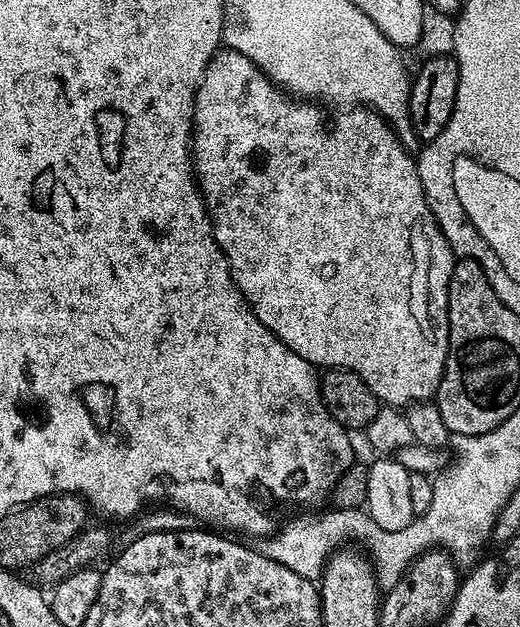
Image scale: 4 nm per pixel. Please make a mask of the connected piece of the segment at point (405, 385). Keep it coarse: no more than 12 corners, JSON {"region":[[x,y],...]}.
{"region":[[236,50],[194,181],[260,323],[435,399],[452,249],[417,159]]}

